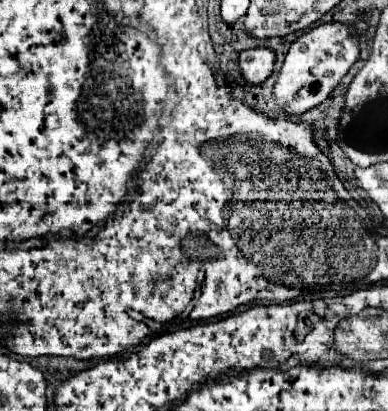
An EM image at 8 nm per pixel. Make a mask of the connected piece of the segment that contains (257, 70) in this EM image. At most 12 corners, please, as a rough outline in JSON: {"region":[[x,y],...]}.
{"region":[[243,51],[239,65],[247,83],[263,83],[273,73],[275,51]]}

